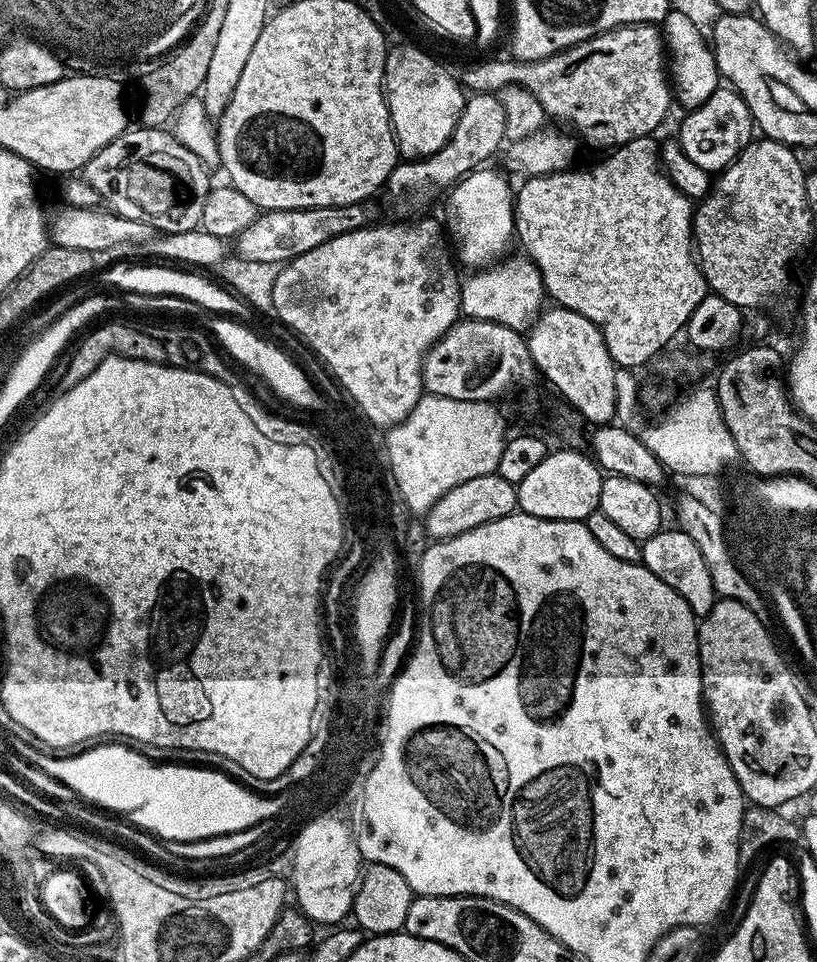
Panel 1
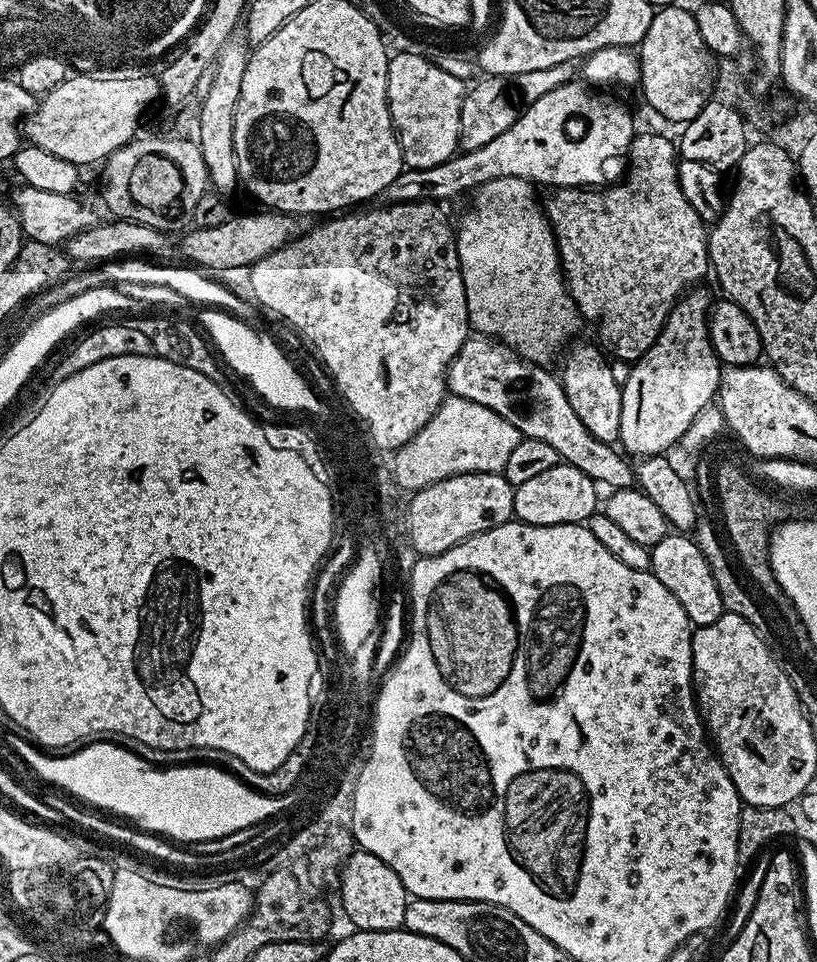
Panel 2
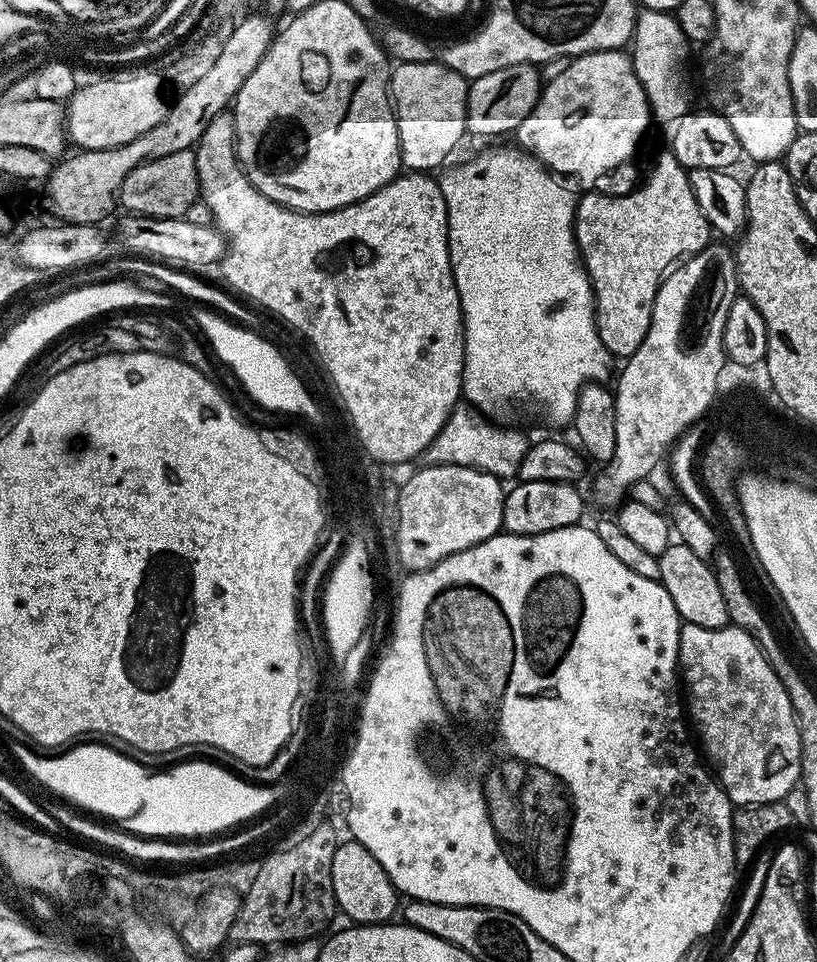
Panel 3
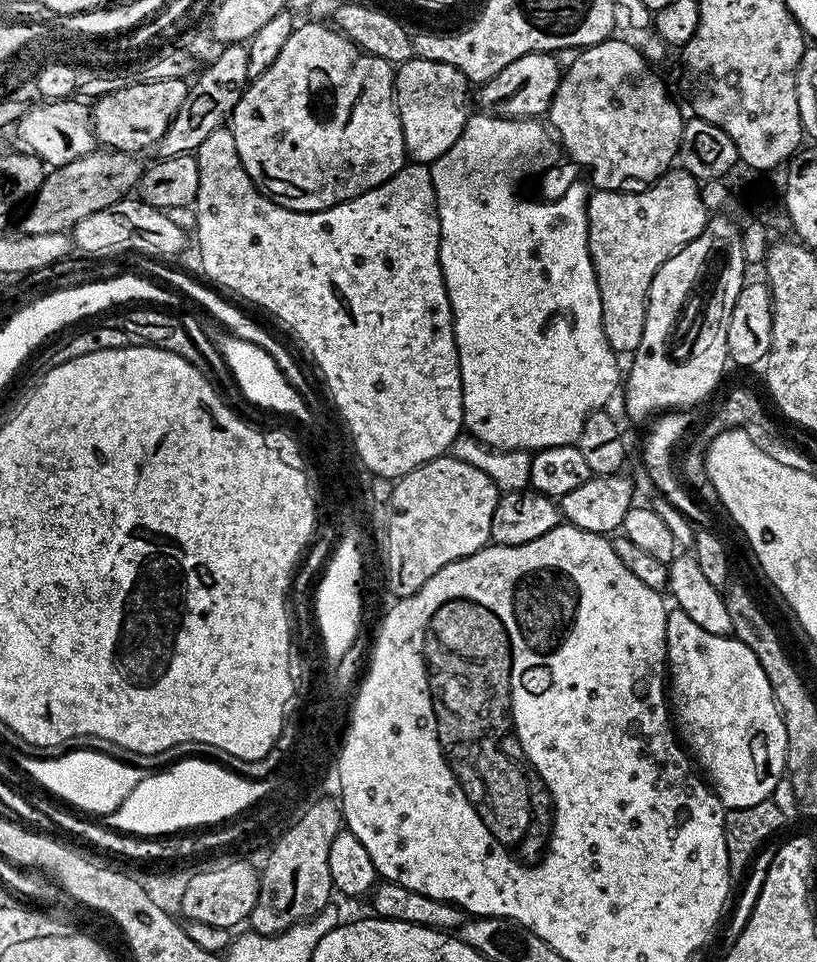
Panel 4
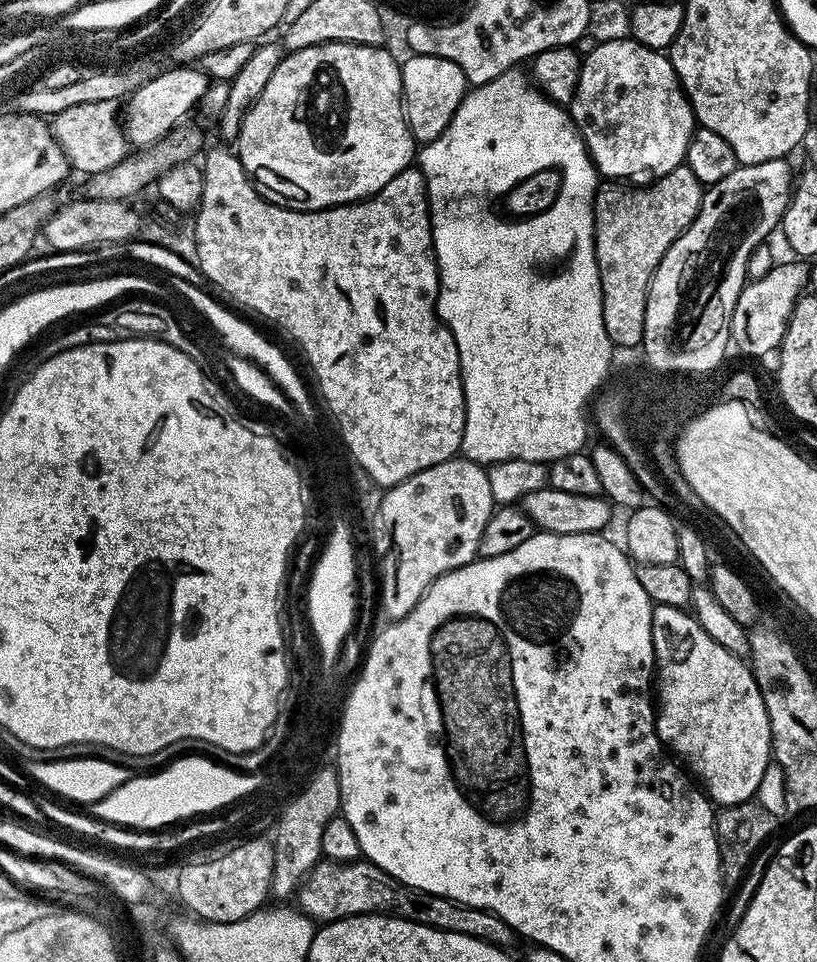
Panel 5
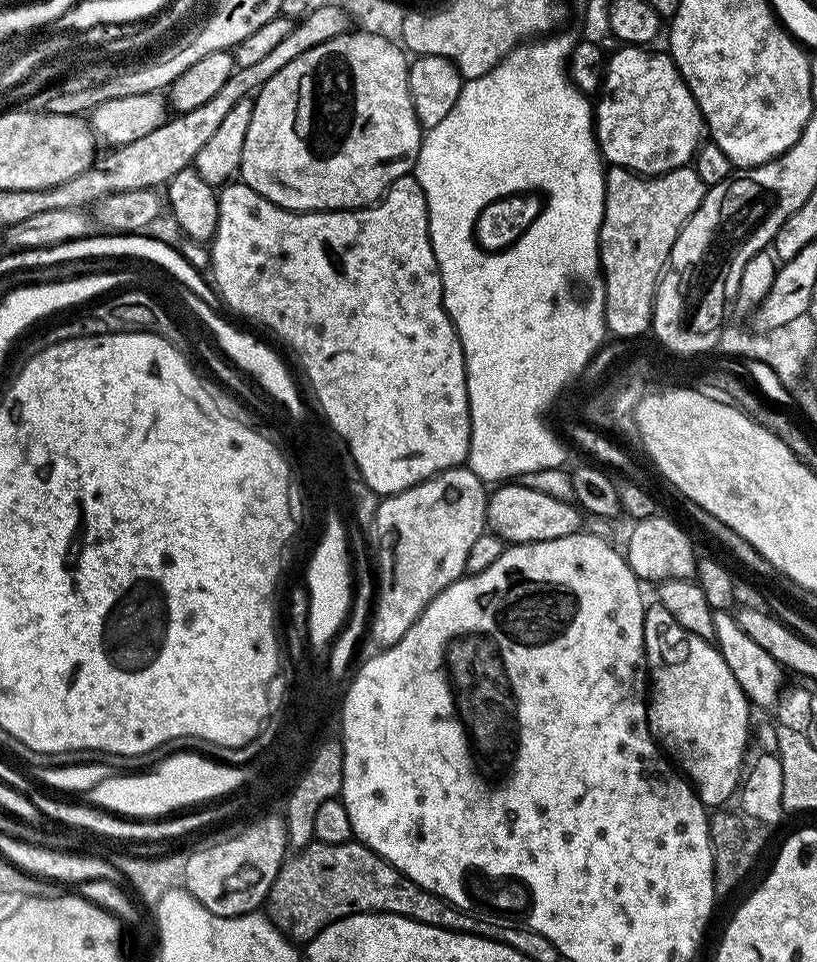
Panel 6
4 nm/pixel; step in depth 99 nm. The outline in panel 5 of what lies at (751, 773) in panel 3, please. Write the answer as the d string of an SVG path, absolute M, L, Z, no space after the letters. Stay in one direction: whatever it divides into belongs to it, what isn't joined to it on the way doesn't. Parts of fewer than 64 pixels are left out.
M655 605L652 609L654 638L654 707L656 733L664 747L698 781L713 805L734 805L751 801L762 776L773 763L772 731L766 702L758 690L751 667L736 653L726 650L702 626L691 611L674 606Z

